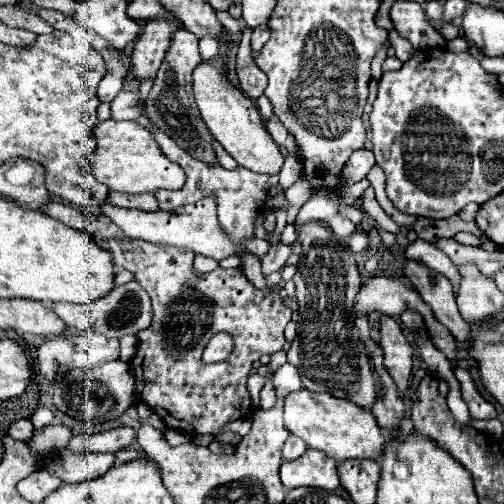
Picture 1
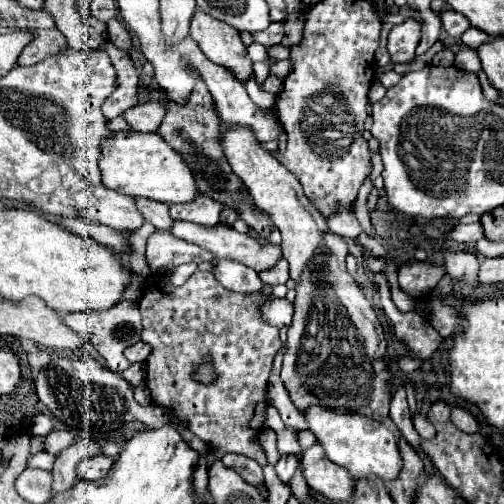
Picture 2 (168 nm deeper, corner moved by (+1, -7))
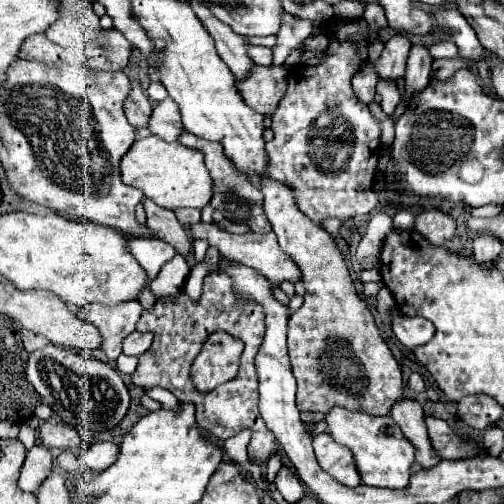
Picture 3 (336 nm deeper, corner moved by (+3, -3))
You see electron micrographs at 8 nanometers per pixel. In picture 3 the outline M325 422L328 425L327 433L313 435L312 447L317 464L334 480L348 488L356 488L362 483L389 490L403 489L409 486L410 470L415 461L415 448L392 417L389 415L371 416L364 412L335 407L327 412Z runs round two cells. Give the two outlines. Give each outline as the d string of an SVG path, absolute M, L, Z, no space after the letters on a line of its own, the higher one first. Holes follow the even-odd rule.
M335 407L327 412L325 422L328 425L327 433L332 439L352 451L362 483L389 490L409 486L410 470L415 461L415 448L392 417L371 416L364 412Z
M328 433L313 435L312 447L317 464L334 480L348 488L362 484L356 460L348 447L337 444Z

